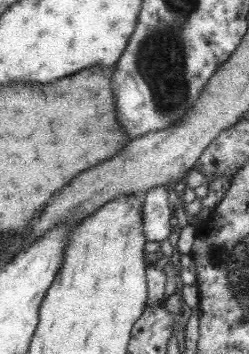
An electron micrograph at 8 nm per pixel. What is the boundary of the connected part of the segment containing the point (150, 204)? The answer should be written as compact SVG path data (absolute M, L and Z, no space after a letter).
M155 187L146 191L142 204L142 230L146 241L165 241L171 233L169 206L167 203L168 191L165 187Z

